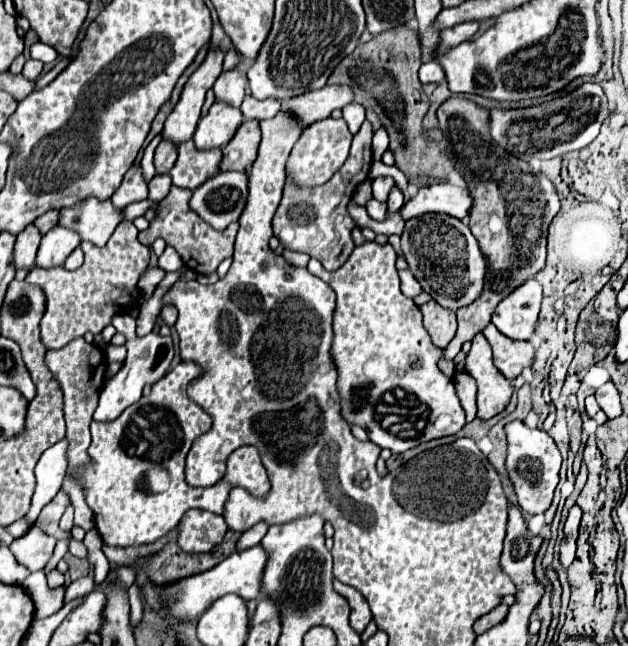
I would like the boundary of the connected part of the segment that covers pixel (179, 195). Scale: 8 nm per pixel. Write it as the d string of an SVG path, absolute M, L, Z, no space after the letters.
M173 185L169 195L163 199L163 203L159 203L159 211L153 217L153 221L149 223L149 227L139 233L139 241L143 245L151 247L157 237L163 237L167 241L167 245L177 249L183 263L191 271L195 271L199 275L211 275L217 271L221 261L225 261L227 257L233 255L233 243L235 243L235 235L239 231L239 225L237 223L229 225L229 229L225 229L225 231L211 229L211 225L207 225L193 209L189 209L191 193L193 193L191 189L183 189L183 187Z

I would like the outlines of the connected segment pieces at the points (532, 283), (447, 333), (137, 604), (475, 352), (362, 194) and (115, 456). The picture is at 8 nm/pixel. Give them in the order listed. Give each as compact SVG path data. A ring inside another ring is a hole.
M527 279L499 301L491 323L511 339L529 339L537 323L539 305L541 285L535 279Z
M429 301L421 309L423 309L423 325L429 331L433 343L445 349L457 329L455 313L451 309L441 307L437 301Z
M137 583L129 587L129 605L131 605L131 629L137 629L141 619L143 619L143 601L139 597L139 587Z
M483 333L473 337L473 347L465 359L465 371L477 381L477 417L491 419L509 405L513 387L499 369L495 369L491 347Z
M367 178L353 193L352 201L357 203L357 205L365 206L367 201L372 198L372 181Z
M181 361L173 371L169 371L157 385L153 387L149 397L141 397L137 403L127 407L117 419L113 421L93 421L91 423L91 445L89 445L89 455L93 463L79 471L79 477L85 481L87 489L87 503L93 509L95 527L103 537L105 545L111 547L139 547L139 545L149 545L167 535L175 525L179 523L181 515L189 509L199 508L213 511L213 513L223 513L223 503L227 501L231 487L243 487L247 489L253 497L265 497L271 491L271 483L267 477L267 471L259 459L259 451L255 447L239 447L233 451L227 459L227 473L211 487L191 487L185 481L185 457L197 437L209 431L211 427L211 417L187 397L187 383L193 381L199 375L199 367L191 361ZM153 467L165 469L169 473L171 485L163 493L151 493L143 487L143 477L147 471Z

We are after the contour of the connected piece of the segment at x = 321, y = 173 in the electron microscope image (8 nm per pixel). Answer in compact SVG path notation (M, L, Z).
M327 117L327 119L307 125L307 129L303 129L299 141L295 143L291 155L285 163L287 179L291 179L297 185L305 185L305 187L317 187L317 185L327 183L347 161L351 141L353 141L353 135L343 118Z

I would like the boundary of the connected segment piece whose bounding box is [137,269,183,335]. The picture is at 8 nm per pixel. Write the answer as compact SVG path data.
M179 269L179 271L173 271L173 273L167 273L167 277L155 287L155 291L153 291L153 295L141 305L141 311L139 311L139 317L137 317L137 333L139 335L147 335L147 333L151 333L151 329L153 329L153 325L155 325L155 319L159 317L159 313L161 313L161 307L163 307L163 295L169 291L169 287L179 279L179 273L181 273L183 269Z

